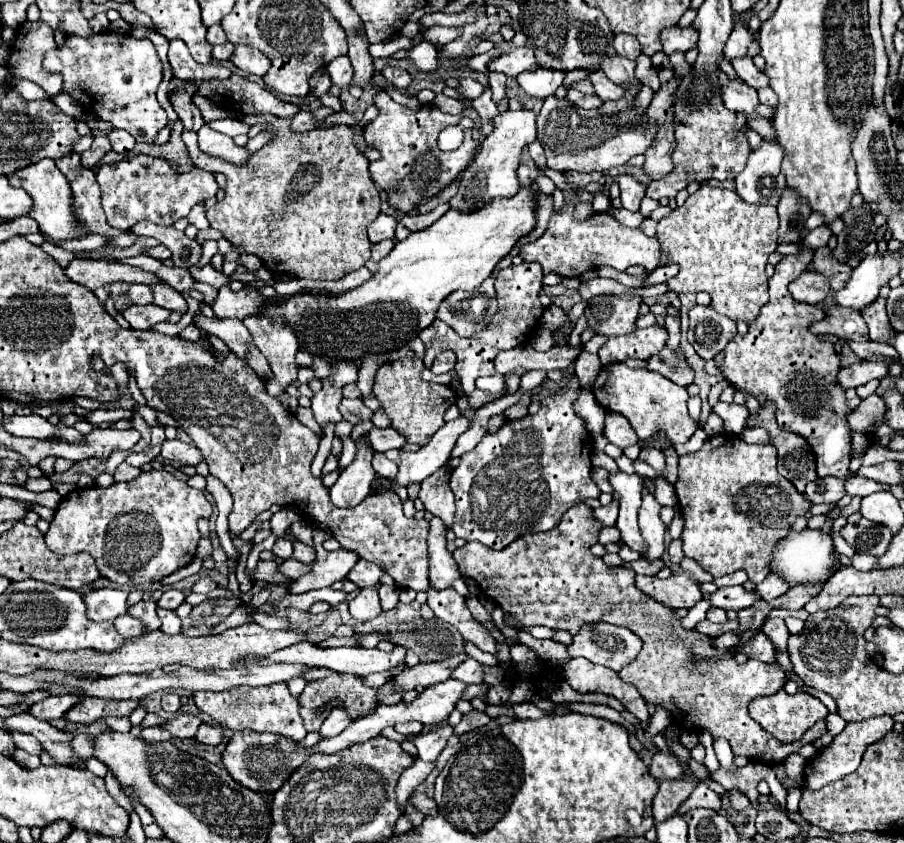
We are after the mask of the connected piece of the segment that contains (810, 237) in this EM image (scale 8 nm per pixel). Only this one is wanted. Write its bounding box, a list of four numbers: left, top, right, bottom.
[804,225,832,249]

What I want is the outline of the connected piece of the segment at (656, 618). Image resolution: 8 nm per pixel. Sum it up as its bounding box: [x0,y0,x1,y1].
[454,503,826,763]

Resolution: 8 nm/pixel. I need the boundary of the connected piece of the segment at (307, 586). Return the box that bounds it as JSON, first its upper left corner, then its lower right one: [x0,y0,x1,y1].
[288,525,360,593]

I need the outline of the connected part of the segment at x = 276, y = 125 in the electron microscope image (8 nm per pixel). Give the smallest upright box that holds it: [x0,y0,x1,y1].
[182,115,380,279]

